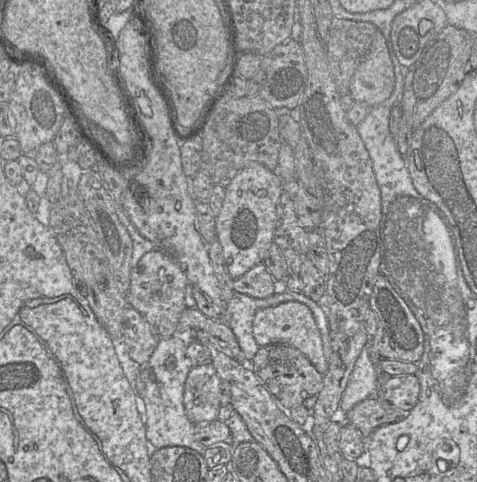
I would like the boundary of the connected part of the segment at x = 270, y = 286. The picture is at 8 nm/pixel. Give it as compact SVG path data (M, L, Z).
M263 262L256 264L240 278L234 279L236 293L253 298L267 298L275 293L275 280Z

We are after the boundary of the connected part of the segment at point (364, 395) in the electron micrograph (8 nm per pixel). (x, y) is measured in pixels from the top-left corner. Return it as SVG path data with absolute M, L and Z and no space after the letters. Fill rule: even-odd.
M368 344L362 349L357 358L340 402L340 409L347 413L357 403L377 395L378 388L378 365L371 357L371 346Z

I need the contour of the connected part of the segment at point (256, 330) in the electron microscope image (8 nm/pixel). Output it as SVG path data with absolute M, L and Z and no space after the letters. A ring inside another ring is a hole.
M297 301L282 302L276 306L259 309L253 319L253 336L260 347L269 344L284 344L298 349L316 370L324 375L328 360L324 354L323 341L311 310Z

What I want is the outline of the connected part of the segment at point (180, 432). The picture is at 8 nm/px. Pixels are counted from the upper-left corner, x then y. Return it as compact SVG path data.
M178 336L161 338L148 362L141 367L141 378L144 381L146 414L146 437L149 443L157 448L172 446L187 447L204 456L207 447L195 440L195 426L186 414L184 405L184 388L189 372L193 368L186 356L191 342Z

